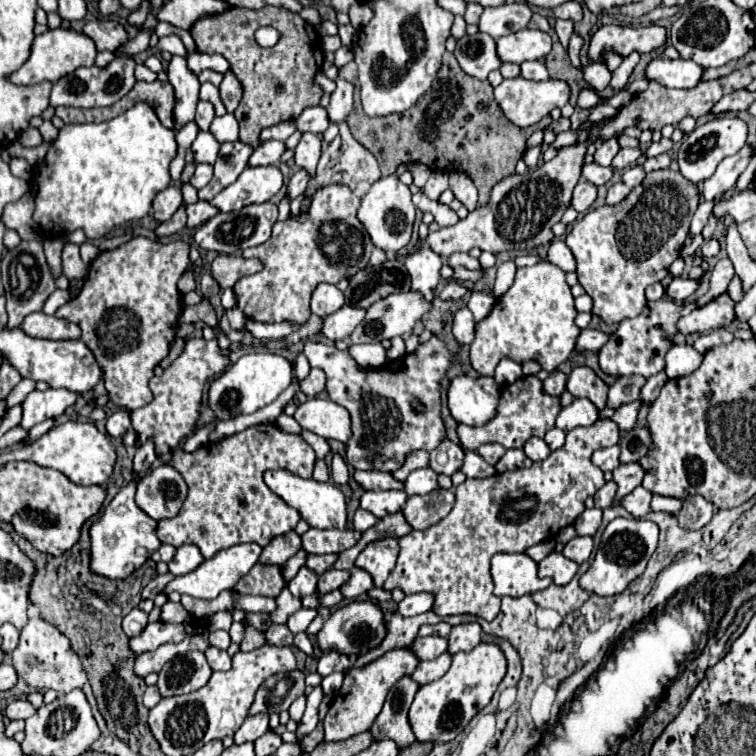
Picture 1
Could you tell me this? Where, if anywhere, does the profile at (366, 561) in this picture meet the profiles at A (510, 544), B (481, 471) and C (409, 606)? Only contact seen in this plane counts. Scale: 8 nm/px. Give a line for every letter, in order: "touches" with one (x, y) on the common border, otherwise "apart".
A: touches (395, 562)
B: apart
C: apart

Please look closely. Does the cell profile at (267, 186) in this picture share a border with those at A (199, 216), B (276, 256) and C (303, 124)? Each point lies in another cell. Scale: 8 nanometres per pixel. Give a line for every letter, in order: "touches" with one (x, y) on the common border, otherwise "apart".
A: touches (214, 206)
B: apart
C: apart

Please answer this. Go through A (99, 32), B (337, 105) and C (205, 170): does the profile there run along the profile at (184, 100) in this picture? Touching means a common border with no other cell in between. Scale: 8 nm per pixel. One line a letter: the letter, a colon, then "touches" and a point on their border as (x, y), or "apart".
A: apart
B: apart
C: apart

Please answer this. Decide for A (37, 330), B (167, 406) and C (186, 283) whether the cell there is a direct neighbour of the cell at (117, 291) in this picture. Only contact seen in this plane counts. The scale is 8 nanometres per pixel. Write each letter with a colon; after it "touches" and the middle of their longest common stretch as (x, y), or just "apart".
A: touches (70, 321)
B: touches (151, 393)
C: touches (179, 279)

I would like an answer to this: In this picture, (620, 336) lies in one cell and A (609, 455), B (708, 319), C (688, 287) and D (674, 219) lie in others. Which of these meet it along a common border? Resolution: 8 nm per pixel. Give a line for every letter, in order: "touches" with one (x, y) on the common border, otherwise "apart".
A: apart
B: touches (682, 317)
C: touches (673, 299)
D: touches (635, 316)

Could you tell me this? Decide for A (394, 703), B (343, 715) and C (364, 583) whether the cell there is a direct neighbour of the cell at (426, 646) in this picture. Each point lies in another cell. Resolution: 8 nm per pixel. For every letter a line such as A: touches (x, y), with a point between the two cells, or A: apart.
A: apart
B: touches (415, 653)
C: apart

